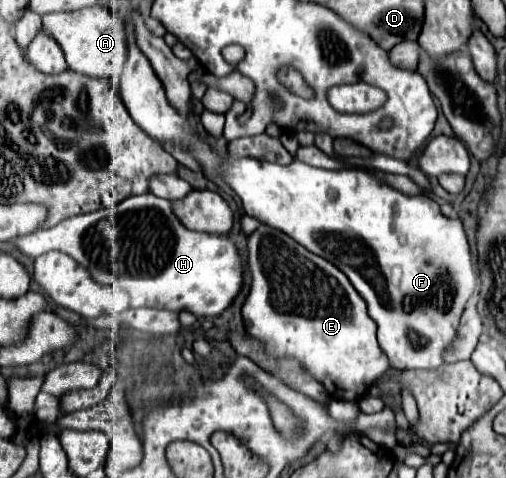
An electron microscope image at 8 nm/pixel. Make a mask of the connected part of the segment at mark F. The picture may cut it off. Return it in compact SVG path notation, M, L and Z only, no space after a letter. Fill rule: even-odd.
M130 32L128 58L122 72L122 100L132 120L156 142L172 144L192 156L202 172L220 176L242 200L248 216L266 222L272 228L286 232L306 250L324 256L338 266L368 304L368 314L378 324L378 344L388 356L392 368L400 370L432 370L444 364L444 352L454 344L460 316L466 300L472 296L478 284L478 272L472 264L470 244L462 226L462 220L450 220L440 214L438 204L426 196L406 196L364 170L322 170L294 160L288 166L276 162L264 162L256 158L232 158L226 152L216 152L200 134L190 126L188 118L180 114L164 94L164 86L154 74L150 62L134 46Z

